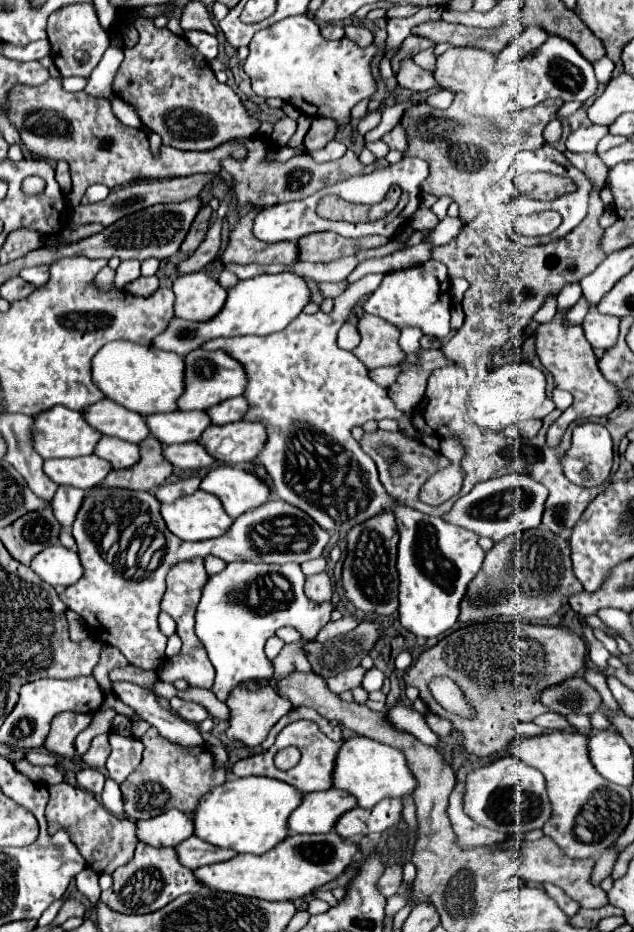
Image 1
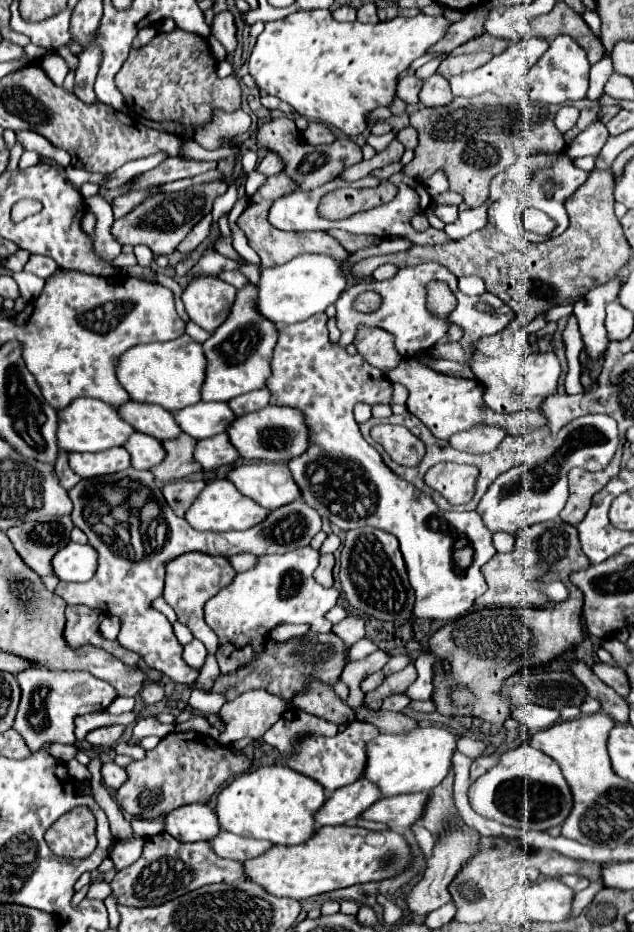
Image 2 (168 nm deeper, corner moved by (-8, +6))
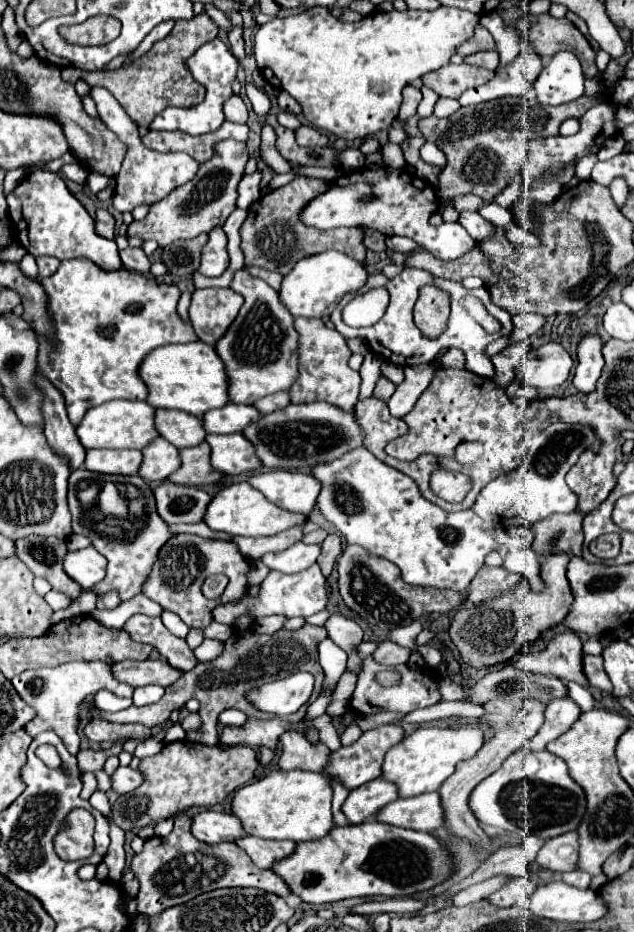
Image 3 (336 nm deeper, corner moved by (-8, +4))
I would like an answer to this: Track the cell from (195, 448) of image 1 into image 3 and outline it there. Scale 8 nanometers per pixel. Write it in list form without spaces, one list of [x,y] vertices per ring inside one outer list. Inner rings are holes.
[[[208,434],[208,444],[212,448],[212,466],[224,474],[246,474],[262,466],[260,458],[256,456],[254,444],[242,434],[228,434],[228,436],[218,436],[218,434]]]

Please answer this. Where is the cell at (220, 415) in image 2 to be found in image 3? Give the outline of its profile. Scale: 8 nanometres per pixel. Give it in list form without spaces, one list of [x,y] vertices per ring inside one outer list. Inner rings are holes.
[[[226,404],[220,410],[212,410],[204,414],[204,428],[208,428],[210,434],[234,434],[248,428],[252,422],[256,422],[262,414],[246,404]]]

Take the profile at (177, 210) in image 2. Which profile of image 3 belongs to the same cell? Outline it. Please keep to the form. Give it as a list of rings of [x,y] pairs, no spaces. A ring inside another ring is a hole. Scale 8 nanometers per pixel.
[[[222,140],[214,146],[212,160],[204,162],[190,182],[172,190],[164,200],[150,206],[146,220],[132,222],[128,236],[140,236],[144,240],[158,240],[160,248],[172,244],[180,238],[194,238],[202,232],[212,232],[218,226],[224,226],[230,212],[236,208],[236,184],[244,176],[244,166],[248,162],[248,148],[244,142]]]

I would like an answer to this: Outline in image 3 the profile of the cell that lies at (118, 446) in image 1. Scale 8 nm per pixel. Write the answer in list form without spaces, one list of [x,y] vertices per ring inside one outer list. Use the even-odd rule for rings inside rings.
[[[162,436],[154,440],[148,448],[144,448],[142,454],[144,454],[144,462],[138,474],[144,480],[164,482],[172,472],[180,468],[180,450]]]

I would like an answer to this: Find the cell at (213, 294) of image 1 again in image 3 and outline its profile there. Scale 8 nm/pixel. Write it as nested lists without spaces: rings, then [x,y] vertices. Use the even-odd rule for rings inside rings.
[[[230,288],[194,290],[190,304],[190,322],[198,338],[206,344],[216,344],[234,322],[242,306],[242,296]]]

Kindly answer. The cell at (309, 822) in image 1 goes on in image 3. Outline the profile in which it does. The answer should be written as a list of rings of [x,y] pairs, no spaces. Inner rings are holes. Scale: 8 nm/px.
[[[376,778],[368,784],[352,790],[348,794],[346,802],[342,804],[342,812],[352,824],[362,824],[364,820],[376,816],[378,810],[382,810],[386,804],[394,802],[396,798],[398,798],[396,784],[392,784],[384,778]]]

